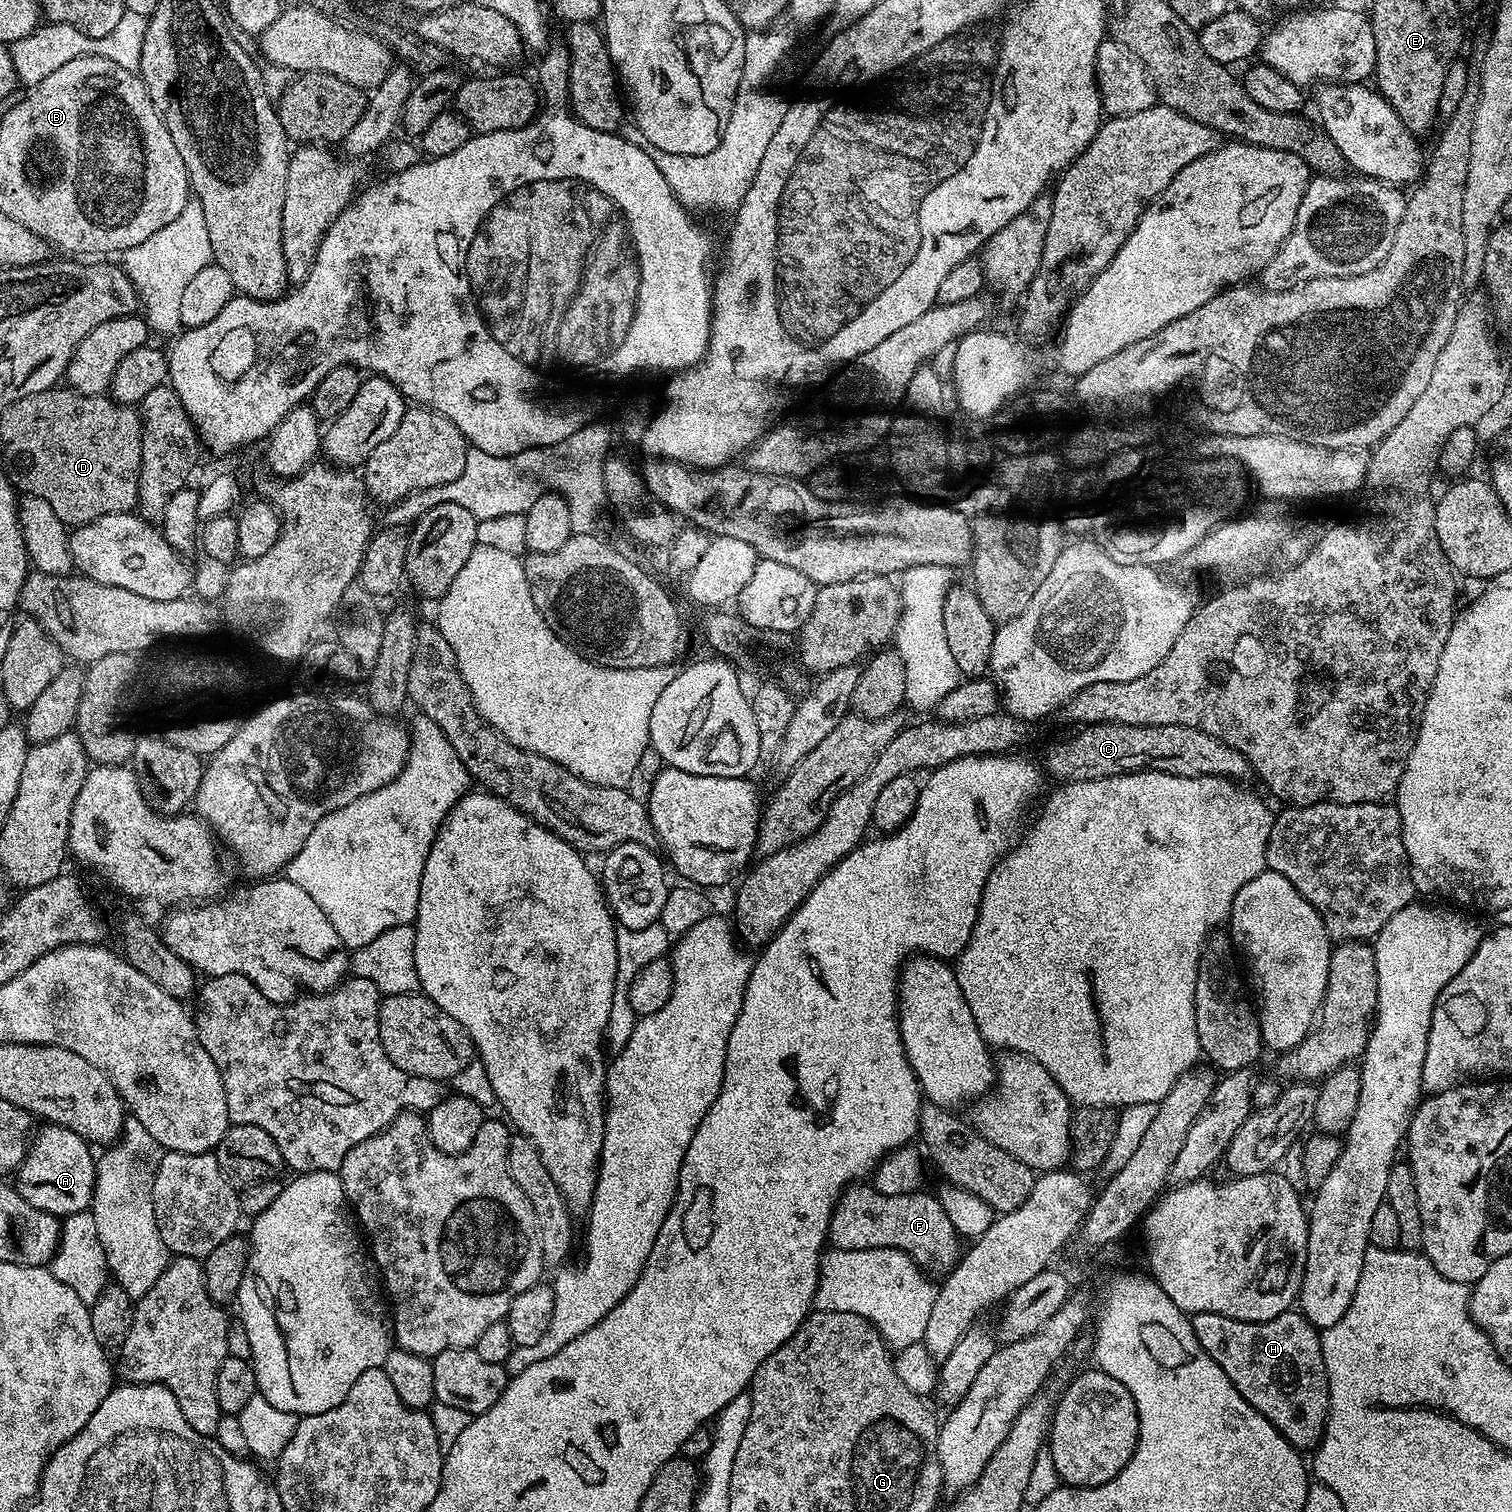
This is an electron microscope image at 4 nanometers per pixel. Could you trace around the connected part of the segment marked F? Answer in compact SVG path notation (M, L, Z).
M857 1182L844 1189L832 1211L828 1239L831 1247L841 1252L897 1248L921 1269L939 1274L951 1272L962 1252L954 1226L950 1218L946 1218L946 1210L942 1210L935 1195L927 1196L924 1190L882 1194L868 1182Z

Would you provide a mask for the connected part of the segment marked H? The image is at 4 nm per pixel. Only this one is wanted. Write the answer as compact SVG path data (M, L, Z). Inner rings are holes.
M1299 1310L1266 1322L1246 1322L1213 1312L1191 1317L1194 1338L1230 1378L1230 1382L1298 1450L1315 1449L1328 1421L1328 1379L1322 1362L1320 1332Z

